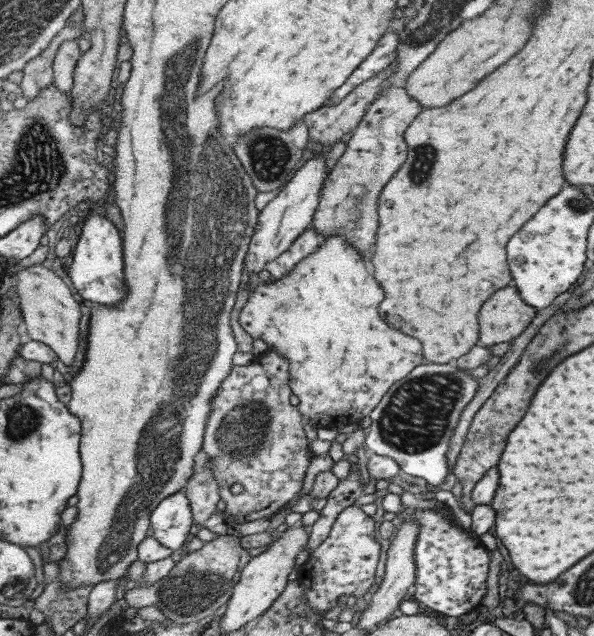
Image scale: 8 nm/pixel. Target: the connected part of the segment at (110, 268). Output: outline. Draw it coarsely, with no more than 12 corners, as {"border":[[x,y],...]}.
{"border":[[89,212],[79,223],[73,286],[85,300],[125,295],[121,232]]}

